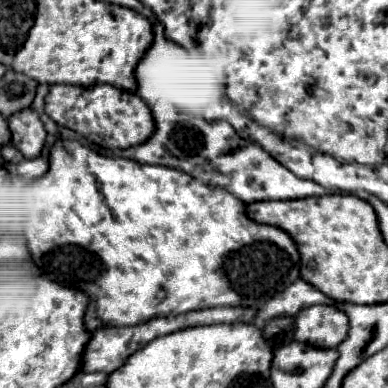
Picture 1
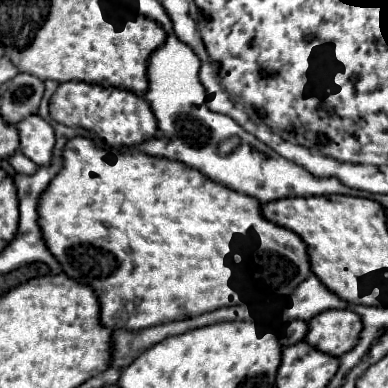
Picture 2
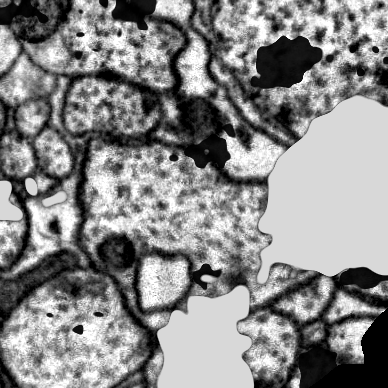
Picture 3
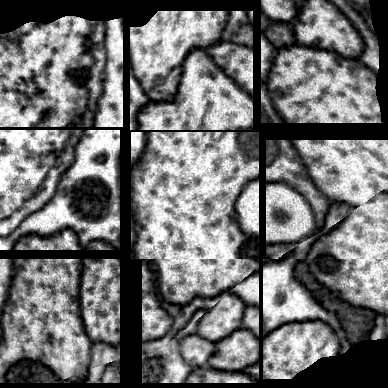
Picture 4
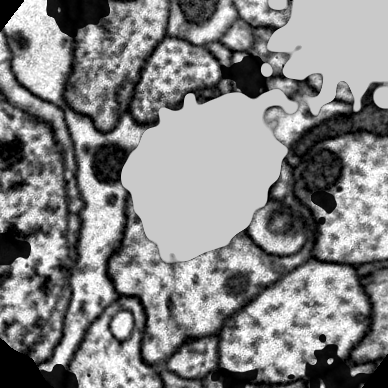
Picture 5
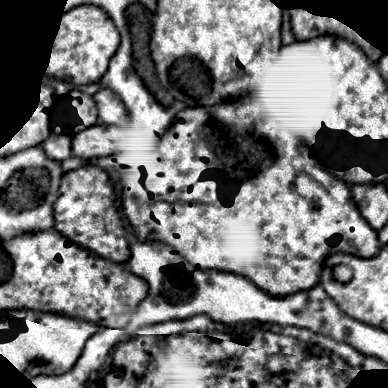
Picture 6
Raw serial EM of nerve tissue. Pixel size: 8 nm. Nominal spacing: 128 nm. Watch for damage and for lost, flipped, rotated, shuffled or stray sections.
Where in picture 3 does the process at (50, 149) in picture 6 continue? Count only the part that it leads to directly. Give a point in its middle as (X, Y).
(31, 118)

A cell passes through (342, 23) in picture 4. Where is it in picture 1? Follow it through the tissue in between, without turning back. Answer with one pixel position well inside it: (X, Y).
(299, 371)

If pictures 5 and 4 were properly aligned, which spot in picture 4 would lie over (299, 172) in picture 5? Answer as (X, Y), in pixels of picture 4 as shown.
(304, 255)

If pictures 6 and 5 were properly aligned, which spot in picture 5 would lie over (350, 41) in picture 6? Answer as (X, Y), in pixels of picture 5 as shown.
(351, 335)

